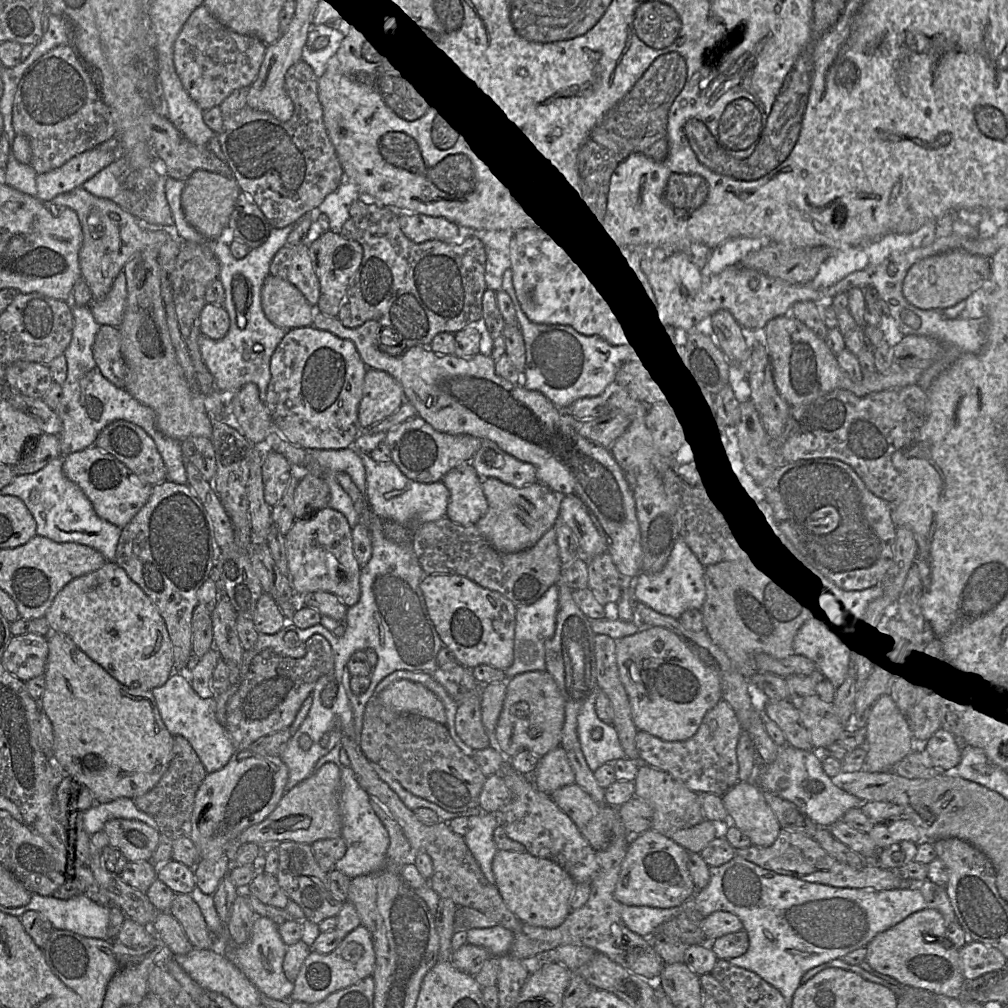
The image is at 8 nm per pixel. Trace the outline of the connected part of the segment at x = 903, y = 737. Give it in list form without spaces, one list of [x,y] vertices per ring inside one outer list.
[[[884,694],[874,703],[864,729],[864,746],[867,752],[863,768],[865,771],[890,771],[897,762],[916,748],[909,722],[900,712],[890,694]]]

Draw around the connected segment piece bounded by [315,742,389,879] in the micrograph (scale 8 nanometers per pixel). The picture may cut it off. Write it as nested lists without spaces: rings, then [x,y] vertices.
[[[339,742],[327,755],[318,760],[315,771],[327,762],[335,763],[340,769],[338,801],[342,819],[341,836],[346,843],[347,851],[343,858],[336,862],[334,868],[353,879],[357,876],[377,872],[385,866],[389,835],[370,804],[369,794],[357,782],[353,770],[350,767],[345,767],[340,762],[339,754],[341,749],[342,745]]]

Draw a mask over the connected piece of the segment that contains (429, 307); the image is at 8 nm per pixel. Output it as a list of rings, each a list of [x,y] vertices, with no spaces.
[[[360,200],[350,206],[348,219],[340,234],[362,246],[363,258],[337,318],[347,328],[357,328],[366,321],[375,320],[385,333],[393,333],[398,345],[404,344],[406,350],[414,346],[429,347],[437,334],[455,334],[482,318],[482,301],[486,291],[486,250],[481,240],[470,233],[454,243],[440,240],[414,243],[402,232],[398,215],[399,212],[390,207],[365,204]]]

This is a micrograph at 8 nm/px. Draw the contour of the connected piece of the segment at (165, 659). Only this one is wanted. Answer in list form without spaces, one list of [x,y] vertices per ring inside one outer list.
[[[113,561],[66,584],[44,617],[52,632],[69,636],[79,649],[128,688],[152,691],[163,686],[175,672],[173,645],[165,620],[152,600]]]

